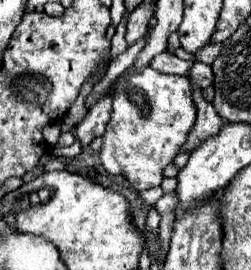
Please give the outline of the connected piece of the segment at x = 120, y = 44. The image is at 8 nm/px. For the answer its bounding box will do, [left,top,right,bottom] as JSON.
[110,16,128,58]

